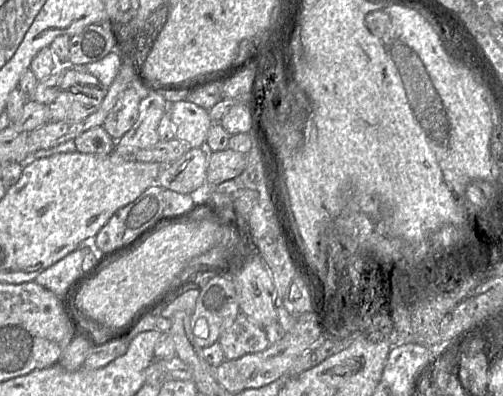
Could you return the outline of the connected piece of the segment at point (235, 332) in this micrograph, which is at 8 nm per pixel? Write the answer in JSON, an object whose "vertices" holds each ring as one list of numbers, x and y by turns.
{"vertices":[[239,313,234,323,219,338,226,360,266,350,270,343,262,327]]}

